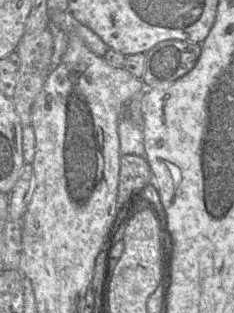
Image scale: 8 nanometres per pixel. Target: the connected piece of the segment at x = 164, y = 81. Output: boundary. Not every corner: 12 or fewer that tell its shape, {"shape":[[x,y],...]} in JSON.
{"shape":[[163,41],[146,53],[142,82],[166,89],[189,73],[201,44]]}

